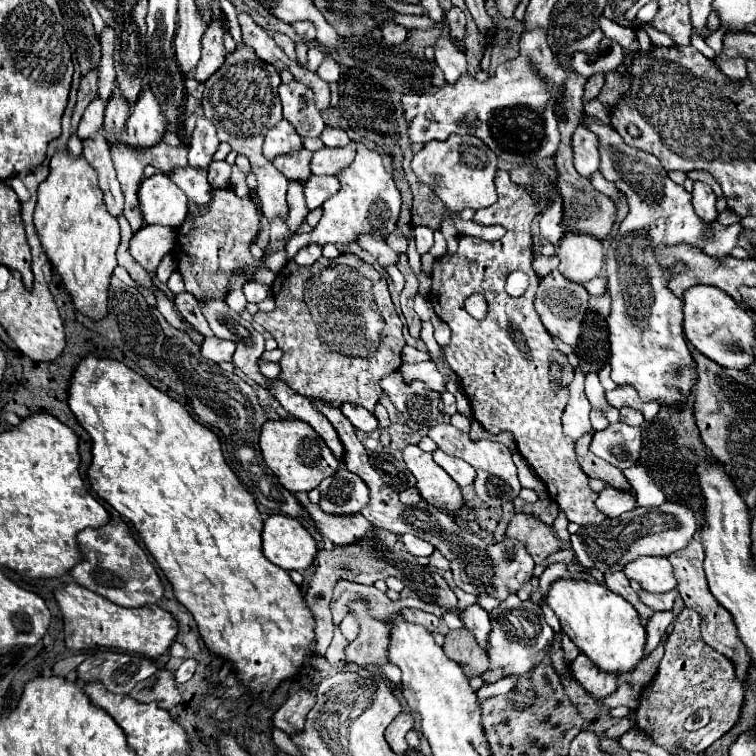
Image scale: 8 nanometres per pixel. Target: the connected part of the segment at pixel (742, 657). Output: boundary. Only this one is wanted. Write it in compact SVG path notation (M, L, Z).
M692 539L682 551L676 551L676 553L670 553L668 555L668 561L672 563L674 567L674 575L678 579L678 591L686 603L686 607L694 609L700 613L702 617L702 639L716 651L720 653L726 653L728 659L732 659L736 663L736 673L738 673L738 679L744 681L746 679L746 671L748 671L748 663L750 663L750 657L748 657L748 651L746 651L746 645L742 645L742 641L738 639L738 631L736 631L736 625L734 625L734 619L730 617L730 613L716 601L716 597L710 593L708 589L708 583L706 583L706 575L704 575L704 569L702 569L702 561L704 561L704 547L698 539Z

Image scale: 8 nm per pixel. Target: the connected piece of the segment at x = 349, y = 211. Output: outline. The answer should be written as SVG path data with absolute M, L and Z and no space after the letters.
M358 143L358 151L356 151L356 159L352 161L352 165L342 171L342 175L338 175L342 189L338 191L338 195L330 197L322 209L324 215L318 223L318 227L312 233L306 235L292 235L288 245L286 245L286 259L292 261L294 255L306 247L306 243L318 243L318 245L326 245L326 243L354 243L356 237L360 233L370 233L374 237L386 237L396 229L396 221L400 215L400 193L394 185L392 175L386 171L382 157L376 151L366 149L362 143Z

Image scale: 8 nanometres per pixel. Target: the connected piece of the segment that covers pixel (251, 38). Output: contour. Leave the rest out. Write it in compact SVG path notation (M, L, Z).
M240 13L240 15L238 15L238 21L240 21L240 27L242 27L244 45L252 47L262 61L274 65L278 71L288 69L288 67L292 65L292 61L286 57L286 53L274 43L272 35L266 33L262 27L258 27L258 25L250 19L250 15Z

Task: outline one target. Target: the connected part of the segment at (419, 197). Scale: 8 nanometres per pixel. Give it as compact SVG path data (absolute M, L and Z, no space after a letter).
M416 179L408 181L414 195L414 207L412 207L412 223L414 225L426 225L430 229L438 229L442 223L442 215L446 207L442 207L442 201L424 185L420 185Z

